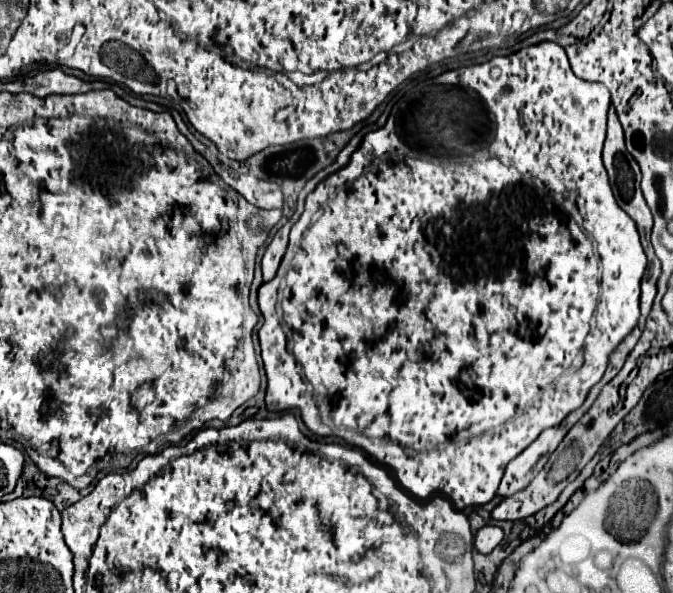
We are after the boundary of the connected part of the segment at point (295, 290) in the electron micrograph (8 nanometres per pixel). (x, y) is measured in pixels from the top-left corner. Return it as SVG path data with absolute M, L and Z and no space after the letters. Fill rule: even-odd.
M542 42L530 48L522 48L510 56L500 56L486 64L478 64L470 68L458 68L454 72L446 72L444 76L446 76L444 80L442 80L442 74L434 78L432 80L434 84L430 84L430 80L424 80L422 84L416 86L416 90L410 96L406 96L404 100L398 100L398 104L394 104L392 108L392 114L386 126L364 136L360 148L352 154L350 164L334 172L332 176L328 176L322 184L318 184L318 188L310 196L307 196L300 220L290 230L289 243L282 259L280 274L276 274L270 282L263 283L258 289L258 305L264 318L264 324L258 330L258 338L262 348L260 354L262 354L264 372L268 378L266 408L270 412L298 408L310 432L318 436L338 436L346 440L348 444L368 452L380 464L388 466L392 474L396 476L396 480L416 498L442 494L454 504L454 508L464 510L470 506L482 506L490 502L496 496L496 490L500 486L500 480L504 476L508 462L514 460L520 452L524 452L540 436L542 430L560 424L572 410L580 408L590 388L602 378L608 364L608 356L620 344L620 340L624 340L624 336L632 332L634 324L638 322L640 280L646 268L646 254L642 250L635 222L614 202L606 168L602 164L606 116L610 110L610 92L604 84L586 82L574 76L574 72L570 70L566 52L554 42ZM494 66L500 68L500 76L496 80L490 76L490 70ZM464 122L494 122L496 138L490 142L488 148L476 150L466 156L456 155L451 158L451 162L448 158L443 160L444 162L430 162L430 160L420 160L412 156L384 156L390 150L402 150L402 148L414 150L414 140L410 140L410 130L438 130L440 132L438 152L454 154L456 146L454 146L454 140L450 140L448 132L464 132ZM522 174L536 176L546 186L546 190L554 194L580 192L580 200L576 196L574 204L582 216L582 225L578 226L574 218L568 216L568 212L562 206L560 206L562 210L560 214L554 212L554 222L540 222L540 218L536 218L536 190L524 184ZM320 204L324 206L322 208L324 212L318 216L318 220L312 222L314 212L320 208Z

